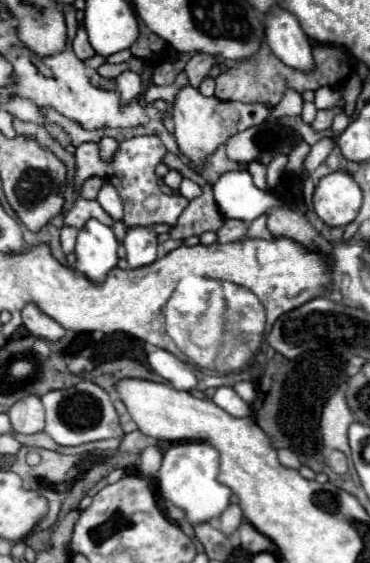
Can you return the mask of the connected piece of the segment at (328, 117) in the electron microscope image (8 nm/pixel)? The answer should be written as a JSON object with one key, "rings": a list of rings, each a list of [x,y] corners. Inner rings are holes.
{"rings":[[[336,106],[336,108],[330,108],[330,110],[318,110],[316,120],[312,122],[314,130],[318,130],[318,132],[328,130],[328,128],[332,126],[332,118],[334,118],[338,112],[340,112],[340,108],[338,108],[338,106]]]}

